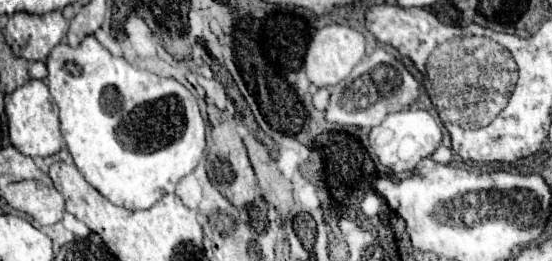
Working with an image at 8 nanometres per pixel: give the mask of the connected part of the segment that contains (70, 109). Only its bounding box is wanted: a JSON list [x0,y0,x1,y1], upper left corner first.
[46,35,206,209]

